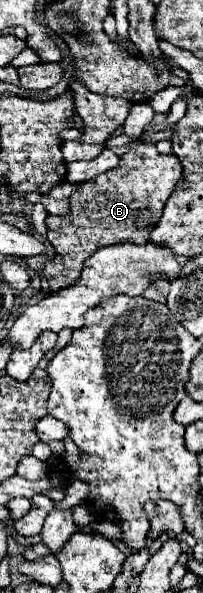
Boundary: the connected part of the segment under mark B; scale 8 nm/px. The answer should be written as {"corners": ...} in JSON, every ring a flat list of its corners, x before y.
{"corners":[[139,141,135,143,121,159,115,169,109,169,95,179,79,183,79,189,71,195,71,213,65,217,47,217,47,231,49,231,49,243,55,247,55,259,45,265,45,279,51,285,51,291,59,291,65,287,71,287,83,269,83,263,101,247,107,245,119,245,119,243,135,243,143,245,147,243,147,237,155,223,159,221,165,201,175,189,175,183,181,177,181,163,175,155,161,155,153,143]]}

